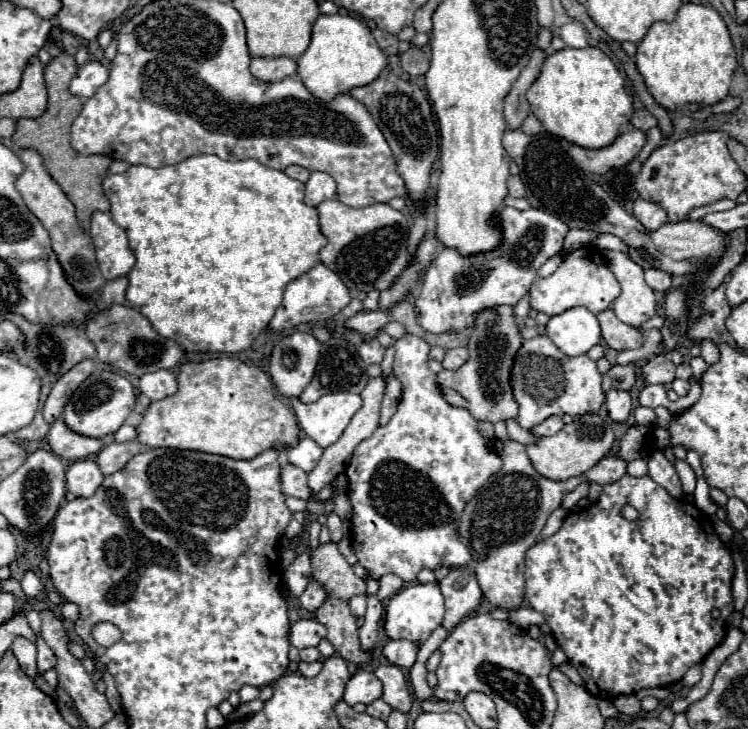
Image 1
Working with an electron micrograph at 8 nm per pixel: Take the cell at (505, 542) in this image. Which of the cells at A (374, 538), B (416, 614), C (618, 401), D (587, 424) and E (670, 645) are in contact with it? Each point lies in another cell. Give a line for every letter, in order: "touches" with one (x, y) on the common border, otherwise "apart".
A: touches (466, 504)
B: apart
C: apart
D: touches (555, 479)
E: touches (524, 570)

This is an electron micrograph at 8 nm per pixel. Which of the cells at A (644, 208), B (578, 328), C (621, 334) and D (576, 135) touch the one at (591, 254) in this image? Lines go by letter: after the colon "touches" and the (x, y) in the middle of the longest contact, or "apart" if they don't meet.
A: apart
B: touches (575, 307)
C: touches (603, 309)
D: apart

